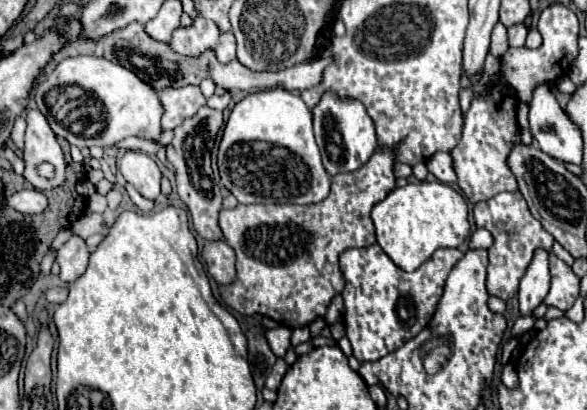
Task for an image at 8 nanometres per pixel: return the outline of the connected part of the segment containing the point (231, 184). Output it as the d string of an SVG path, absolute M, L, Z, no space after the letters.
M280 87L252 93L236 103L220 141L218 169L222 185L246 205L310 205L320 203L330 193L330 175L322 165L312 131L312 111L300 95Z

